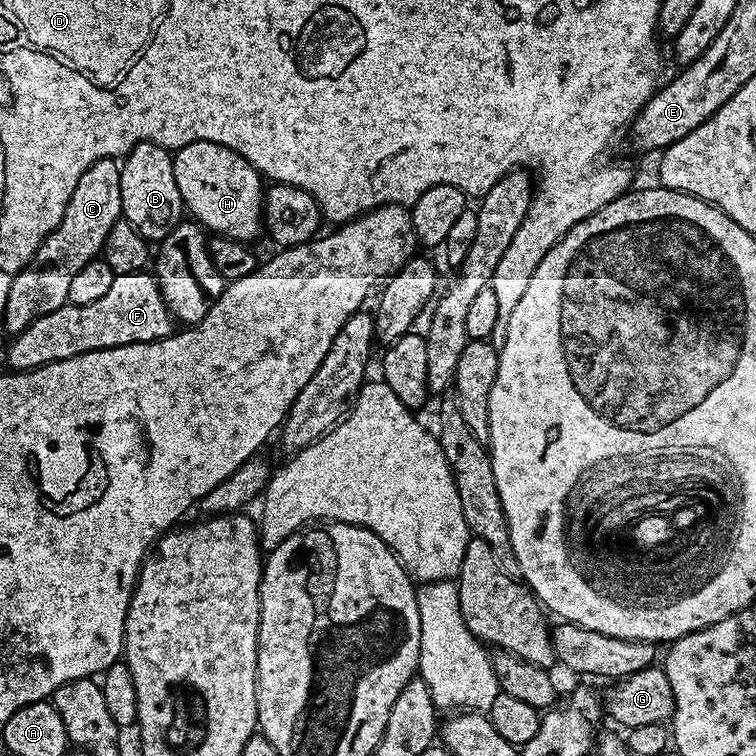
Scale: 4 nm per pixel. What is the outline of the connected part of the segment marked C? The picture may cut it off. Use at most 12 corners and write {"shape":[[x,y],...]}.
{"shape":[[120,164],[78,178],[14,278],[9,333],[68,303],[121,218]]}

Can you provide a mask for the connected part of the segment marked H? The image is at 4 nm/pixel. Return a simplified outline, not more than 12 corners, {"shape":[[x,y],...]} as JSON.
{"shape":[[214,142],[175,149],[187,215],[232,240],[261,235],[266,188]]}

